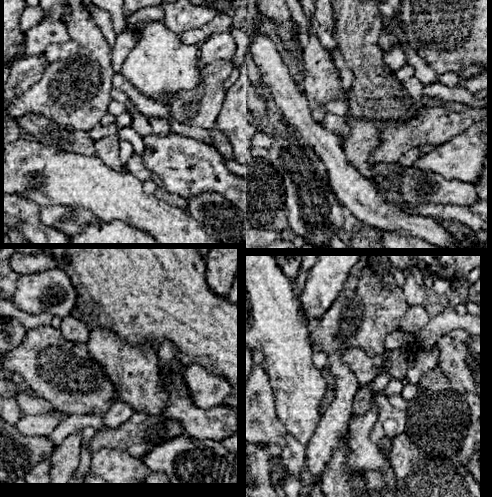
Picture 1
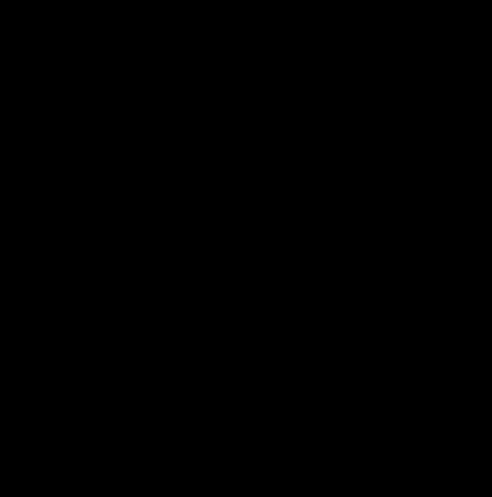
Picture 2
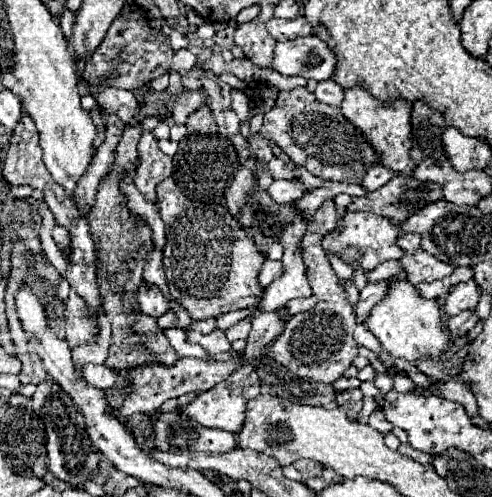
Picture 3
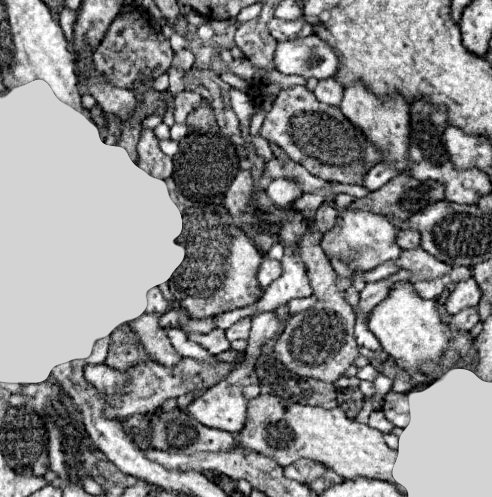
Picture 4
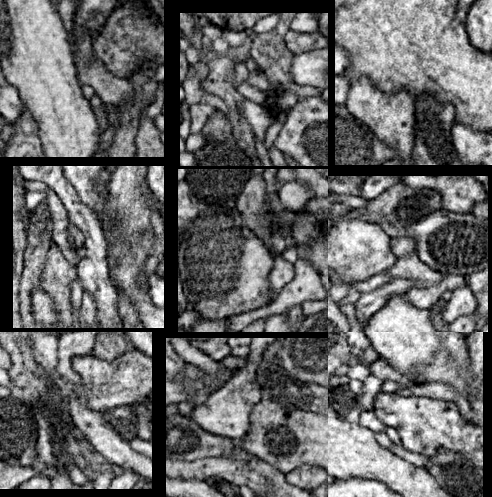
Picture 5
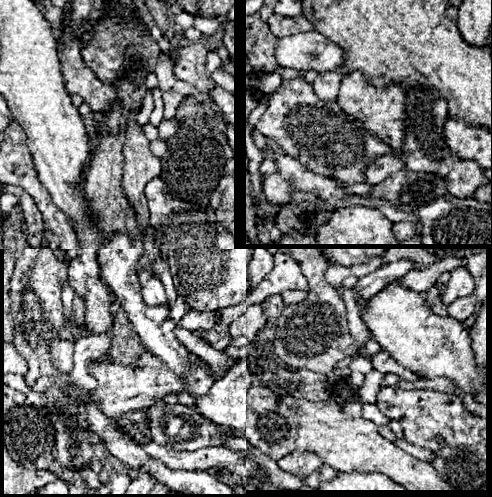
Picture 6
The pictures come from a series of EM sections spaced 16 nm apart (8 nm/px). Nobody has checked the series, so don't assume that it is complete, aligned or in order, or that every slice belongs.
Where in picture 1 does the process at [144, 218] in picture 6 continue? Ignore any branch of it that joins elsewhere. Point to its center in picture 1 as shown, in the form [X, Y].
[391, 422]

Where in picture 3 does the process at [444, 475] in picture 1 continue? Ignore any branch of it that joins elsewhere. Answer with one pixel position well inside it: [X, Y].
[212, 267]

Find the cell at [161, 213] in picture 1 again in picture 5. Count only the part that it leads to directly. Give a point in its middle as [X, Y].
[287, 438]

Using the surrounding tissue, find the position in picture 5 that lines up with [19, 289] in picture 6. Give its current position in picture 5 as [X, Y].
[29, 289]

